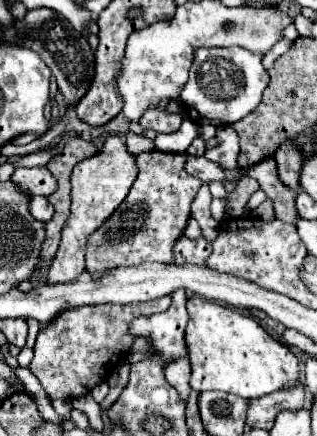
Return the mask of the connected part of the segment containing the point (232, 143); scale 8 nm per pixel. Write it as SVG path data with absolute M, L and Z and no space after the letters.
M219 126L215 138L219 140L217 148L205 150L205 158L219 164L223 170L237 170L237 156L239 156L239 138L231 126Z

